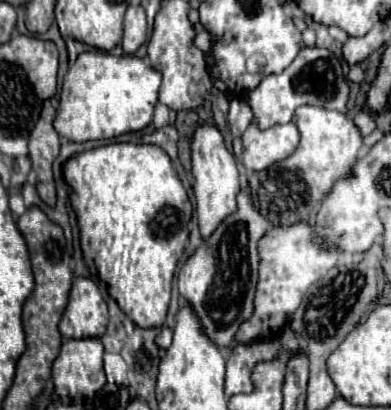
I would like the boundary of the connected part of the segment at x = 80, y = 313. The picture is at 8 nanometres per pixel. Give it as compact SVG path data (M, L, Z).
M77 278L69 292L67 308L59 322L63 338L101 338L107 326L107 304L95 282Z

